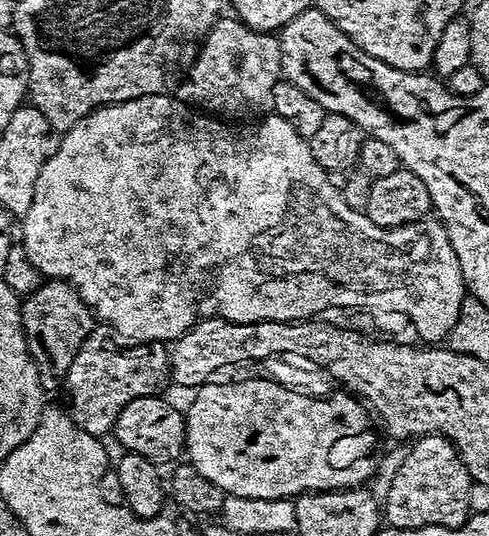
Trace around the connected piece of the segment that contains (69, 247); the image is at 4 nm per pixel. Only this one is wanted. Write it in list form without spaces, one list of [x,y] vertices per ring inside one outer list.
[[[152,94],[151,96],[143,96],[136,98],[130,102],[120,102],[114,106],[100,106],[97,110],[92,110],[87,117],[79,120],[69,130],[64,131],[61,143],[57,146],[57,151],[50,153],[46,157],[43,168],[39,172],[39,180],[35,180],[35,200],[31,200],[31,208],[27,208],[25,217],[20,223],[21,238],[27,256],[31,260],[31,264],[42,274],[46,279],[56,280],[58,282],[70,282],[79,292],[79,296],[84,302],[89,305],[90,310],[104,325],[110,330],[116,332],[122,339],[144,344],[147,342],[163,342],[166,344],[172,343],[174,340],[187,333],[199,319],[203,318],[222,318],[228,322],[299,322],[302,320],[312,319],[314,316],[321,316],[324,310],[329,310],[332,306],[342,306],[345,310],[378,310],[381,314],[398,314],[401,318],[406,318],[411,325],[417,329],[417,334],[422,338],[422,343],[437,344],[440,340],[448,339],[451,328],[455,328],[455,324],[459,320],[459,312],[461,306],[467,297],[465,281],[463,280],[463,272],[459,268],[459,260],[455,256],[455,252],[451,248],[451,240],[445,231],[445,225],[440,220],[433,216],[420,218],[417,222],[411,224],[403,224],[402,226],[380,226],[371,221],[368,216],[360,210],[352,210],[347,208],[347,204],[343,200],[340,189],[336,185],[332,186],[328,182],[327,172],[319,164],[315,164],[315,156],[311,156],[309,144],[306,139],[299,136],[299,132],[295,132],[295,128],[291,128],[291,124],[287,124],[287,120],[283,120],[275,113],[266,114],[265,117],[249,120],[244,124],[230,124],[225,120],[218,120],[216,117],[210,116],[204,112],[198,112],[194,107],[185,105],[180,98],[167,94]]]

